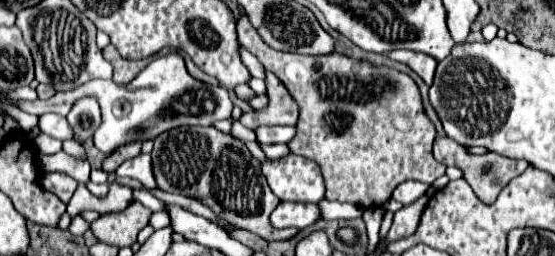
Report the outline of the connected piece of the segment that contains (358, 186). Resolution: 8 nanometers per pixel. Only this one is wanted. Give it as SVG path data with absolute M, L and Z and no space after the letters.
M248 17L238 19L238 43L244 45L252 55L256 55L258 61L264 61L264 67L286 85L288 93L298 103L300 117L296 123L296 135L288 143L288 149L296 155L302 155L318 163L326 183L328 201L356 203L368 209L376 209L390 199L392 191L402 181L414 179L432 185L438 177L444 175L446 167L432 157L436 129L422 109L422 99L416 83L408 75L388 67L370 65L368 61L356 61L340 53L330 53L324 57L306 57L270 51L270 47L262 43L258 31L250 27Z

